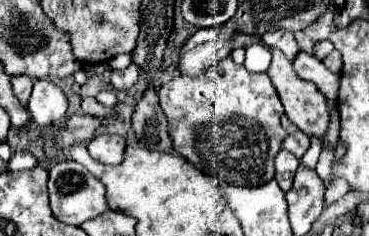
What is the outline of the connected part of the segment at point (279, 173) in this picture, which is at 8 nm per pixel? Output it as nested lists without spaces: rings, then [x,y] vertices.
[[[281,150],[277,154],[277,158],[275,158],[275,180],[283,192],[287,192],[291,188],[297,166],[299,166],[299,158],[295,158],[291,152]]]

